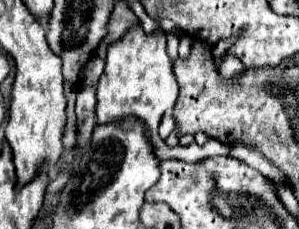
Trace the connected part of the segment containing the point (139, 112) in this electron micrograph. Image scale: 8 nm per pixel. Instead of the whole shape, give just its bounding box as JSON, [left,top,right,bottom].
[96,27,230,163]

